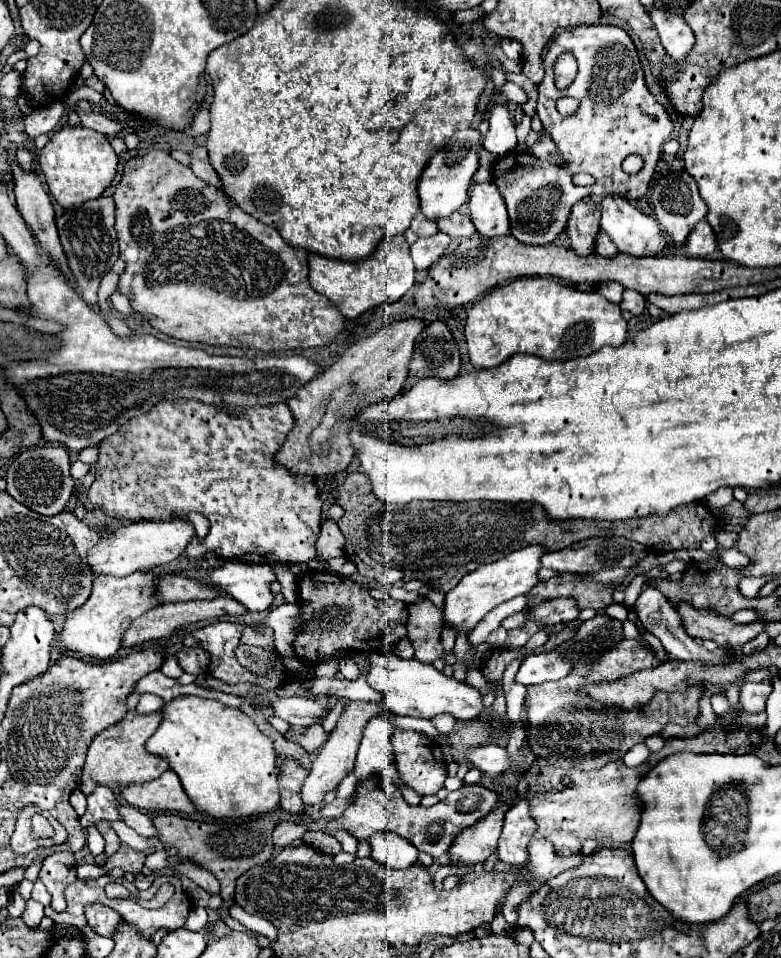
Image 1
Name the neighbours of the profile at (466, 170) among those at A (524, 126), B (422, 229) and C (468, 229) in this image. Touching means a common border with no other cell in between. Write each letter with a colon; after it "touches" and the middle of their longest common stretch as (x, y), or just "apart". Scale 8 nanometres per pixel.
A: apart
B: touches (426, 216)
C: touches (447, 216)

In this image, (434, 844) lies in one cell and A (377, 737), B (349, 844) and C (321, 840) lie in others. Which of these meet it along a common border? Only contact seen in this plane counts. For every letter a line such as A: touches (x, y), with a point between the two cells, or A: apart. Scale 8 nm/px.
A: touches (364, 779)
B: touches (346, 832)
C: touches (326, 834)

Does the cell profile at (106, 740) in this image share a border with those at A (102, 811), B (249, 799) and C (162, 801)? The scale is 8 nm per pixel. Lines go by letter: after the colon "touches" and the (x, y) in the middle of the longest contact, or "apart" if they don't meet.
A: touches (103, 784)
B: touches (151, 736)
C: touches (145, 781)

